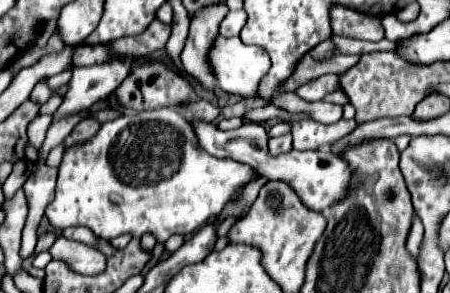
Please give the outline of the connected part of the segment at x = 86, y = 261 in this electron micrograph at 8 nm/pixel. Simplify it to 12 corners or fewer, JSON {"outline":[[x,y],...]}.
{"outline":[[65,237],[50,253],[81,275],[105,269],[101,251]]}

